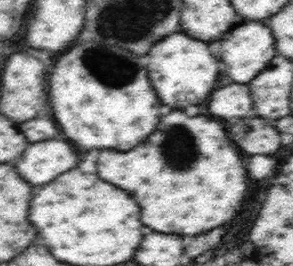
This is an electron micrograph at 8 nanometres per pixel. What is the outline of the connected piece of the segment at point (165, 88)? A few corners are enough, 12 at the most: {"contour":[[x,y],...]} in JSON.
{"contour":[[183,32],[149,56],[151,85],[173,108],[205,102],[221,62]]}

